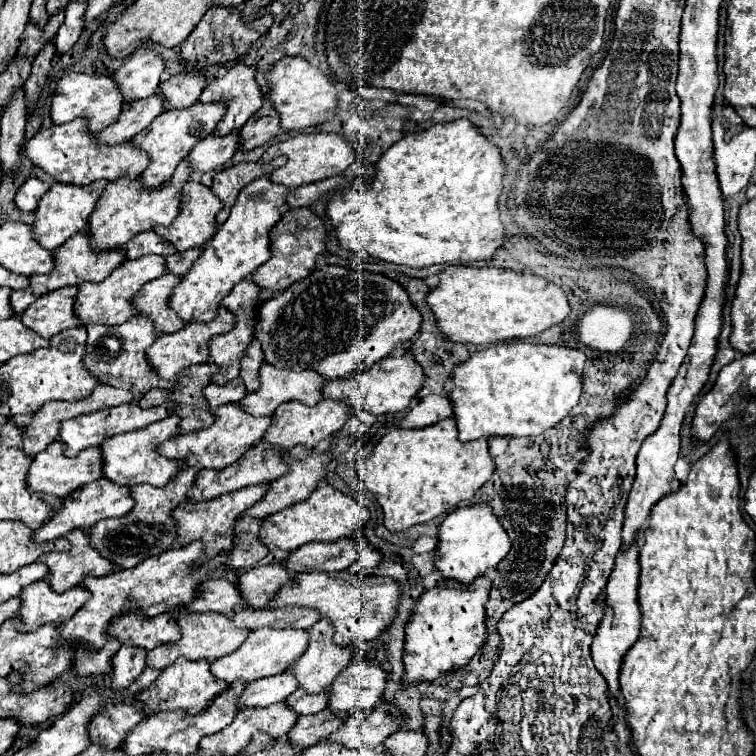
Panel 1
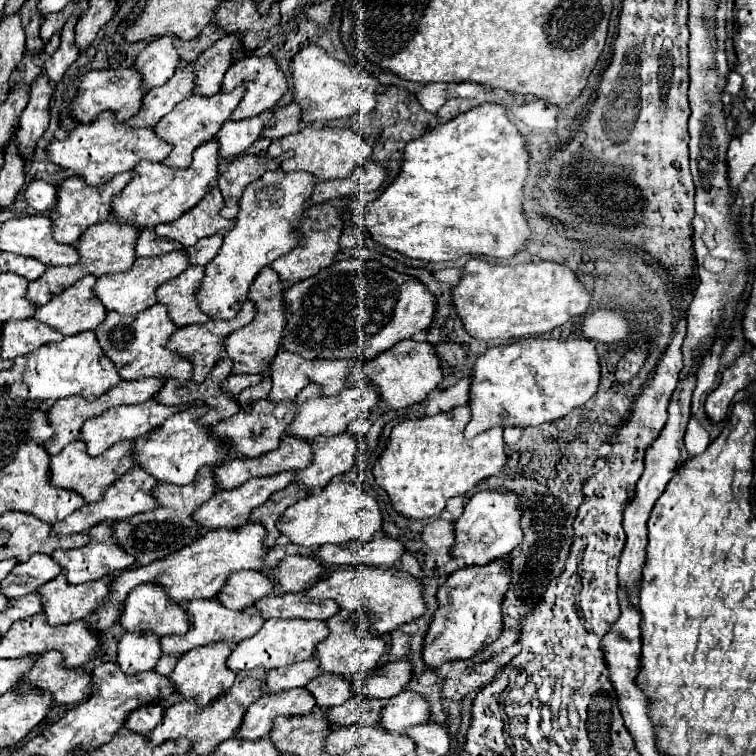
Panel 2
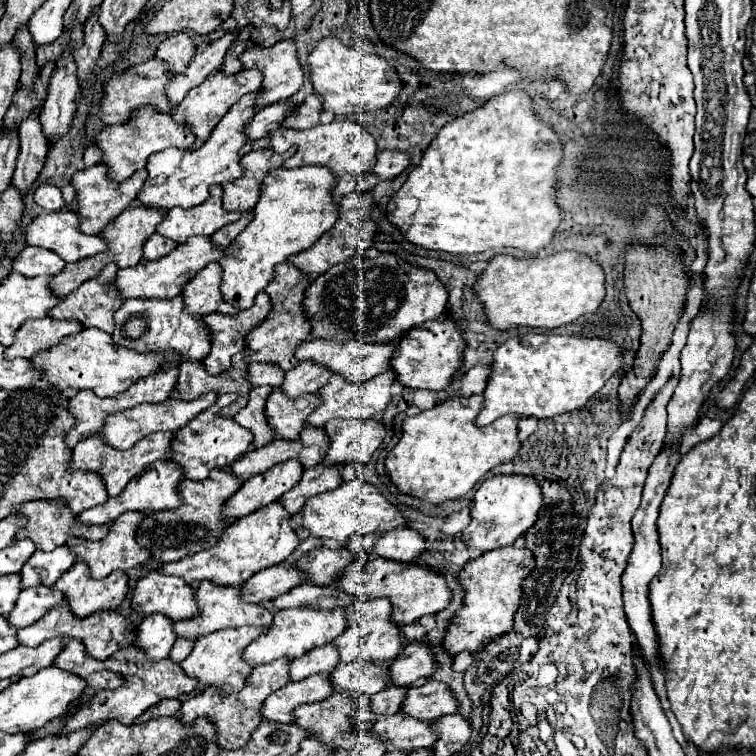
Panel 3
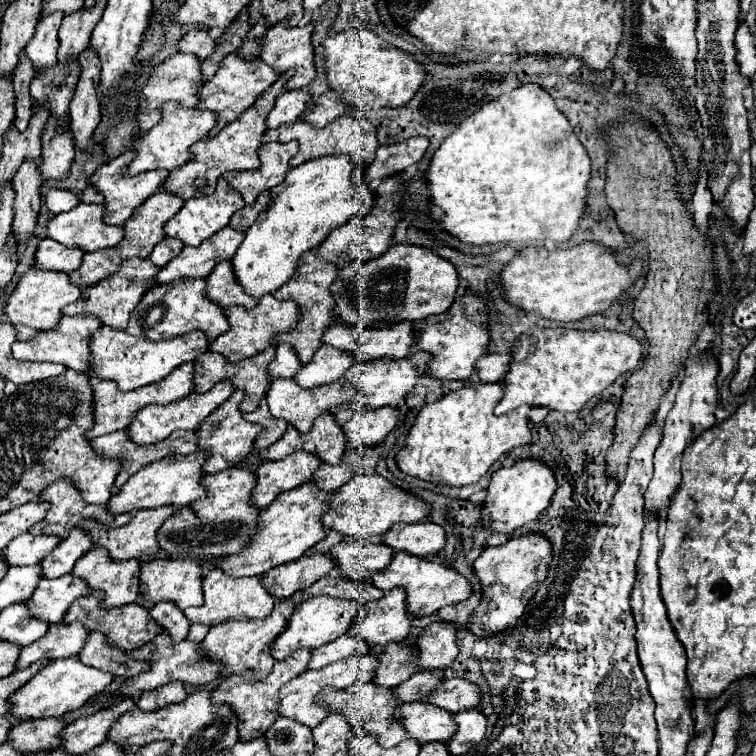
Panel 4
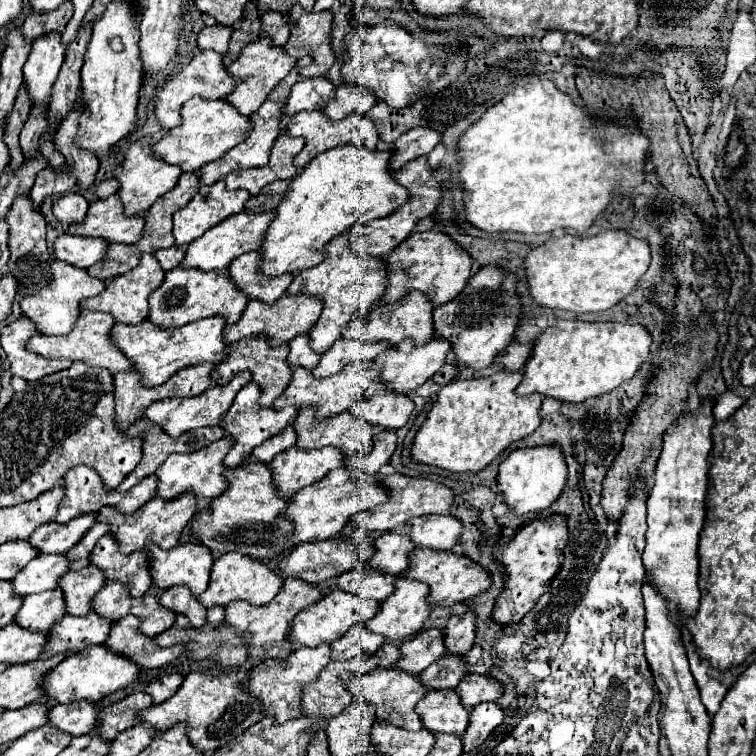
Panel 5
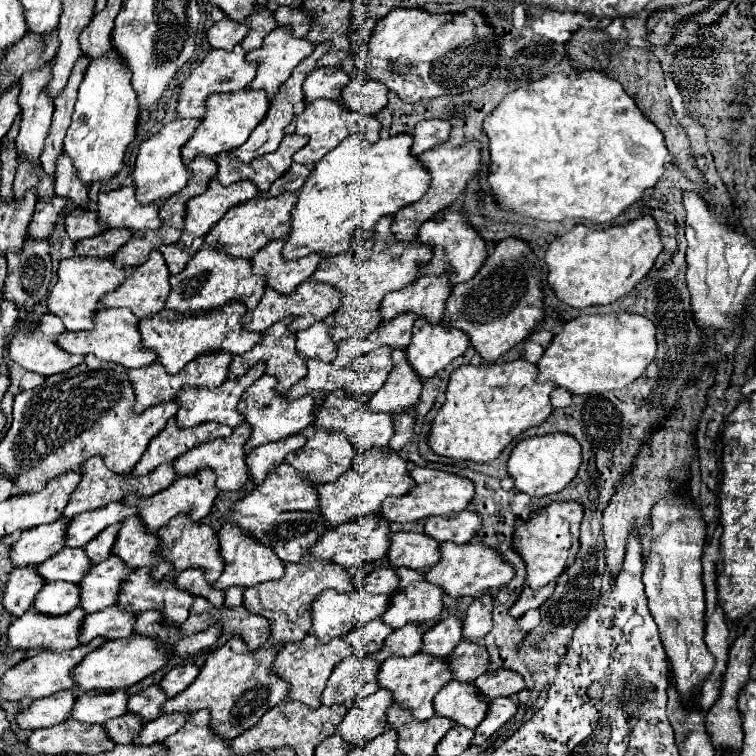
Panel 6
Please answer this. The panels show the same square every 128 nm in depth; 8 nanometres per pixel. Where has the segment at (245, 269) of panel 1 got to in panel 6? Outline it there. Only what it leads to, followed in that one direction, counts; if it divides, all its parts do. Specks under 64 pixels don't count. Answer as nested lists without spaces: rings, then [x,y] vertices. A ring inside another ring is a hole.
[[[402,132],[396,136],[380,138],[376,144],[368,144],[360,136],[348,136],[312,168],[310,178],[298,190],[298,202],[292,210],[292,232],[282,250],[286,260],[322,252],[324,256],[348,252],[354,238],[368,238],[374,232],[376,222],[386,214],[396,214],[406,204],[412,204],[428,190],[428,168],[420,164],[418,156],[412,156],[412,136]]]

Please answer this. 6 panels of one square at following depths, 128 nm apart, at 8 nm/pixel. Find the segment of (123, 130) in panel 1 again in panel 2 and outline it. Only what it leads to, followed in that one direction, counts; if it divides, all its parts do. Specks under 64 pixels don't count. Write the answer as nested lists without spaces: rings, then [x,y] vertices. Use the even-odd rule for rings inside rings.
[[[190,66],[178,68],[164,86],[158,86],[146,92],[142,100],[142,110],[134,118],[126,120],[126,124],[128,126],[154,126],[180,100],[190,96],[190,92],[194,90],[192,84],[196,84],[196,76],[192,76],[192,68]]]

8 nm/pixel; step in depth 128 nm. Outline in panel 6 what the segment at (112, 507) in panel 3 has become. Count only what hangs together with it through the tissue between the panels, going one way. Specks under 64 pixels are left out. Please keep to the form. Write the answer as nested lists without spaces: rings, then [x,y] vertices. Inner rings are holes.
[[[244,422],[238,428],[234,428],[230,438],[216,438],[216,440],[208,440],[204,444],[198,444],[196,448],[192,448],[192,452],[186,452],[184,456],[180,456],[174,462],[174,470],[180,476],[186,476],[186,474],[194,474],[200,468],[212,468],[216,472],[216,486],[220,490],[238,490],[238,488],[242,488],[248,480],[246,442],[250,440],[250,430],[252,430],[252,426]]]

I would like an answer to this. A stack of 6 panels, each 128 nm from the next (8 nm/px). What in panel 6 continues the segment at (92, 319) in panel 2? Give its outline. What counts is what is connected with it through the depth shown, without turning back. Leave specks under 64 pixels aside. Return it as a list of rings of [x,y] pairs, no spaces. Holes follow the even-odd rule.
[[[152,250],[150,258],[132,270],[122,286],[102,298],[106,308],[130,308],[140,318],[150,318],[164,308],[170,292],[170,272],[160,250]]]

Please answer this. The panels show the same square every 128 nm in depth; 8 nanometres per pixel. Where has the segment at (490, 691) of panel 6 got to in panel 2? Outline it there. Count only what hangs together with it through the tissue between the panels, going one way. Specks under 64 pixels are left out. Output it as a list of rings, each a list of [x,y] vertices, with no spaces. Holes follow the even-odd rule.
[[[404,690],[386,700],[380,720],[384,730],[392,734],[402,734],[408,728],[430,720],[430,702],[414,690]]]

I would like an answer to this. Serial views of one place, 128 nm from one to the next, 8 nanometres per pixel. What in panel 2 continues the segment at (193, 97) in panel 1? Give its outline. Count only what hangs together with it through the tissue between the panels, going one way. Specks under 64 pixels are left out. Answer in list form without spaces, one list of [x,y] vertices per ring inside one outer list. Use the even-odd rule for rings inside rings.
[[[228,34],[218,40],[212,48],[208,48],[198,60],[192,62],[196,68],[196,92],[204,96],[212,96],[220,90],[224,80],[224,72],[232,64],[234,44],[240,40],[238,34]]]

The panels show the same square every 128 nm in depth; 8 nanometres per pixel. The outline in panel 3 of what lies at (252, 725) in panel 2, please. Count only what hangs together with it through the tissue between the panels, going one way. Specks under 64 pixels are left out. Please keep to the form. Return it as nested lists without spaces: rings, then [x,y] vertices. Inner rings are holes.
[[[328,674],[324,676],[308,676],[308,680],[288,682],[284,688],[276,690],[262,706],[264,720],[292,724],[296,718],[292,712],[308,702],[324,700],[332,694],[332,684],[328,684]]]

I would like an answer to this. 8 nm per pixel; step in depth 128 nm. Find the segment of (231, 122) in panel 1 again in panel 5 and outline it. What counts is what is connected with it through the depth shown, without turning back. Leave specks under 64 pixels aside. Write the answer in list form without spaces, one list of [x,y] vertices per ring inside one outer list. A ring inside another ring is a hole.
[[[294,4],[290,10],[290,24],[292,24],[292,36],[284,44],[284,50],[292,54],[294,58],[314,56],[314,66],[300,68],[300,74],[306,78],[312,76],[324,76],[332,64],[336,62],[334,50],[332,50],[332,12],[306,12],[300,4]],[[298,10],[298,18],[296,18]]]

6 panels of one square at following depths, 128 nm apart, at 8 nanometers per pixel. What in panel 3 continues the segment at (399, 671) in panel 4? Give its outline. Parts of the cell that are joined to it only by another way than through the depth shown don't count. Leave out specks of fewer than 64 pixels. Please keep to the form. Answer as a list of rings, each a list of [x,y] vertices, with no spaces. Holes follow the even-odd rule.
[[[368,662],[338,664],[330,672],[330,682],[334,686],[334,692],[358,692],[364,696],[372,696],[388,688],[388,666]]]

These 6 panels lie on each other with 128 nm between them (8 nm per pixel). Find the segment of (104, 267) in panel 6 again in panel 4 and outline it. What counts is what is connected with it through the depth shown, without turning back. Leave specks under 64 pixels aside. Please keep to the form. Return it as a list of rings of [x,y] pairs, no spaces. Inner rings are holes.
[[[28,270],[12,296],[8,298],[4,312],[8,314],[8,320],[18,328],[18,340],[32,340],[32,336],[38,336],[40,332],[46,332],[48,328],[56,328],[60,324],[62,308],[82,296],[82,290],[70,282],[70,276],[64,272],[44,272],[44,270]]]

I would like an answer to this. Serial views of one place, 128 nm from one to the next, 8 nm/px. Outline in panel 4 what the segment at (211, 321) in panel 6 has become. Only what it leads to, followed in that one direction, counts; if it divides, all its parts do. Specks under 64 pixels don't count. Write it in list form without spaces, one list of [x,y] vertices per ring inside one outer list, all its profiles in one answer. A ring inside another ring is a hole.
[[[100,326],[92,334],[92,376],[100,380],[114,380],[120,390],[136,390],[146,384],[166,378],[174,368],[184,362],[194,362],[208,352],[210,340],[204,332],[188,332],[188,336],[174,336],[172,340],[144,340],[144,336],[132,336],[124,330]]]

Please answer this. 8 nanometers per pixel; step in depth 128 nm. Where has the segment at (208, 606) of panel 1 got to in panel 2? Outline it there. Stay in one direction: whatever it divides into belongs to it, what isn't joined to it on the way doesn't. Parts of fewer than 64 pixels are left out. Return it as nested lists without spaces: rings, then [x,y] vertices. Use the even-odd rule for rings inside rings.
[[[242,570],[228,578],[228,584],[220,590],[218,600],[230,610],[244,610],[274,590],[276,582],[272,578],[264,576],[262,572]]]

